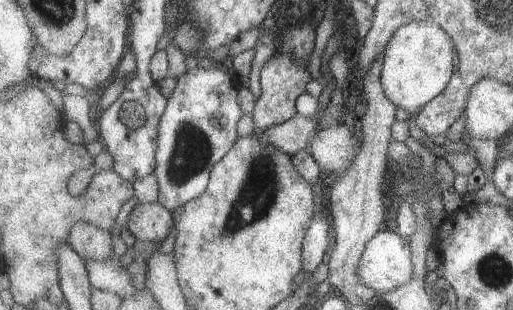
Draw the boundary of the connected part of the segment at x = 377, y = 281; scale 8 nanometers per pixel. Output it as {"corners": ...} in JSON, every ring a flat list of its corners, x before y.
{"corners":[[384,227,367,243,360,260,359,281,374,288,379,294,397,290,401,285,411,282,414,275,414,256,410,244,403,235,390,232]]}

